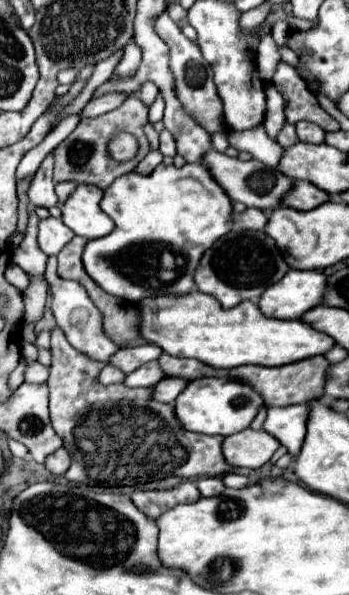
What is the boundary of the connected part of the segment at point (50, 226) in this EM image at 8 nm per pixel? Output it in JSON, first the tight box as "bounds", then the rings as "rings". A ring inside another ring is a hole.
{"bounds":[37,217,75,256],"rings":[[[55,217],[43,219],[38,224],[37,240],[41,250],[48,256],[57,255],[61,251],[61,247],[71,241],[75,233],[61,221]]]}

